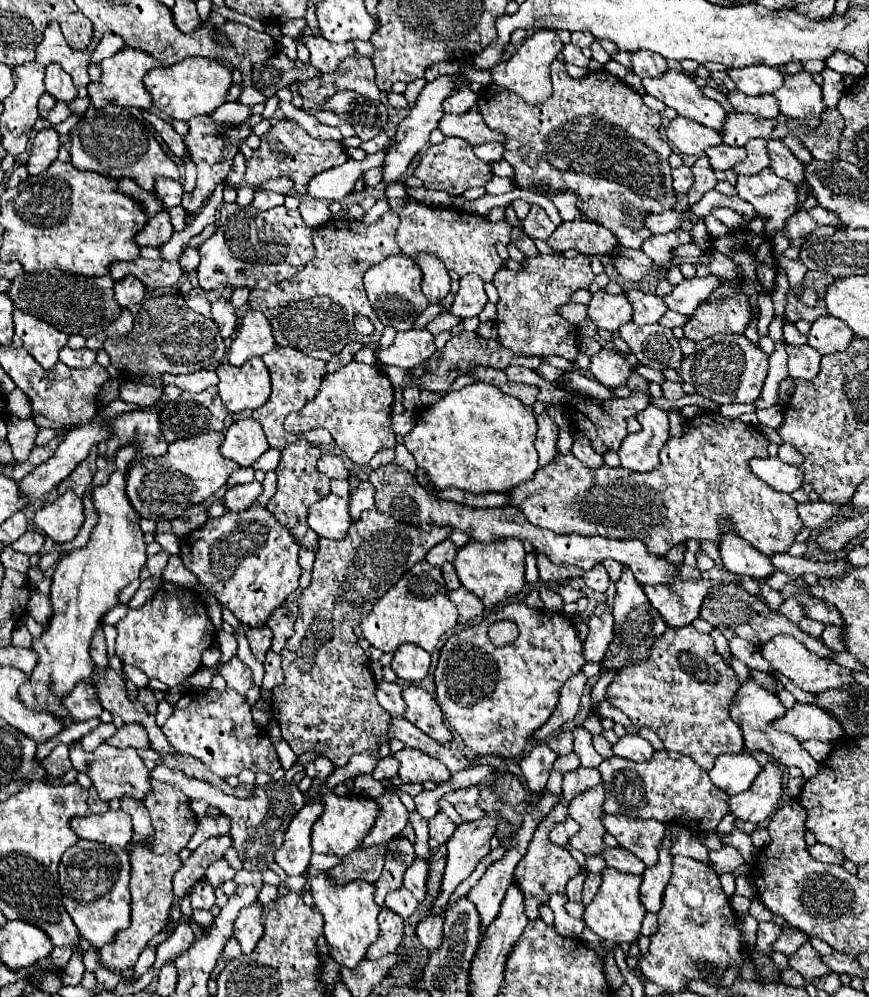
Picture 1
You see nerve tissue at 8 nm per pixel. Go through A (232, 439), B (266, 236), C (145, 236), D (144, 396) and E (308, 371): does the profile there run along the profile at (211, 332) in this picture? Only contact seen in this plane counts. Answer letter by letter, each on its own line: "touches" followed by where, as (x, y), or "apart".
A: apart
B: apart
C: apart
D: touches (142, 383)
E: apart

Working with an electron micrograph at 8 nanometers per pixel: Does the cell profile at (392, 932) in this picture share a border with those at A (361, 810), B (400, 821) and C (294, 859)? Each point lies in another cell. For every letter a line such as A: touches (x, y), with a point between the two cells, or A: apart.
A: apart
B: apart
C: apart

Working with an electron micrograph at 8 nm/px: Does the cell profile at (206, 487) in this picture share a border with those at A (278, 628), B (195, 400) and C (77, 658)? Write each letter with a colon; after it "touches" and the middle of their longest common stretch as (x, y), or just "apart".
A: apart
B: touches (196, 435)
C: touches (127, 493)

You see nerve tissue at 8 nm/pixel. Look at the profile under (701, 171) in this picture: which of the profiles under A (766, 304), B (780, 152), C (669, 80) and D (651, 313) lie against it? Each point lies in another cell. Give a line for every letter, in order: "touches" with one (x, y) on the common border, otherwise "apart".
A: apart
B: apart
C: apart
D: apart

